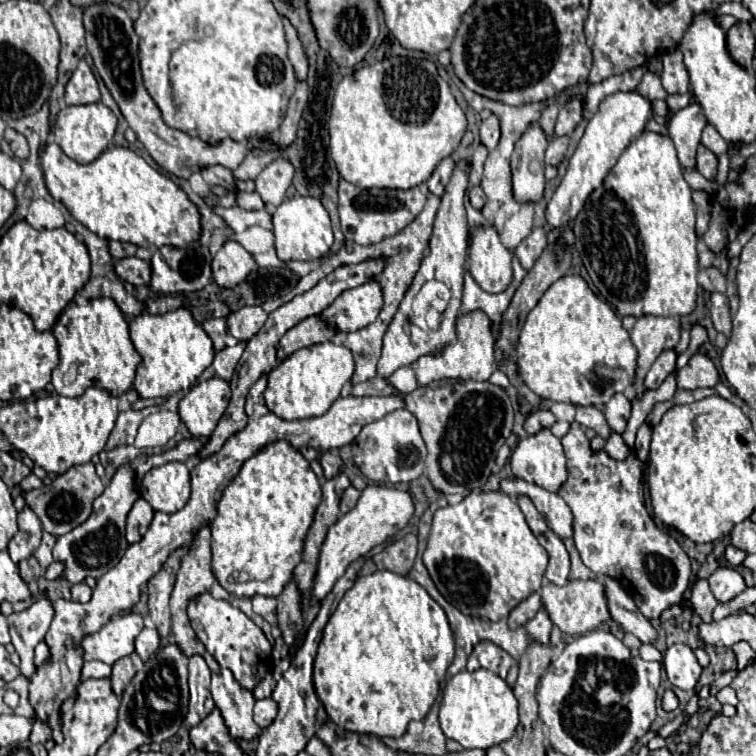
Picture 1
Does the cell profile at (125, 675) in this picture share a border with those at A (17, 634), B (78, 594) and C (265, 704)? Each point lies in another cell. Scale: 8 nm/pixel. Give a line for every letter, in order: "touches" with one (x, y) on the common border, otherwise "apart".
A: apart
B: apart
C: apart

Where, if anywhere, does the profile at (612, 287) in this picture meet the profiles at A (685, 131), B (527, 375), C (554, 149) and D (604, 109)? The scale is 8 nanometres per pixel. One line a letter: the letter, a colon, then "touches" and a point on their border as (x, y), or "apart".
A: touches (675, 150)
B: touches (607, 303)
C: apart
D: touches (605, 175)

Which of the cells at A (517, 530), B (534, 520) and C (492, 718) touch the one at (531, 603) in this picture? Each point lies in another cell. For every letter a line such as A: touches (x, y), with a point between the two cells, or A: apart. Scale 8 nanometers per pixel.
A: touches (521, 601)
B: apart
C: apart

